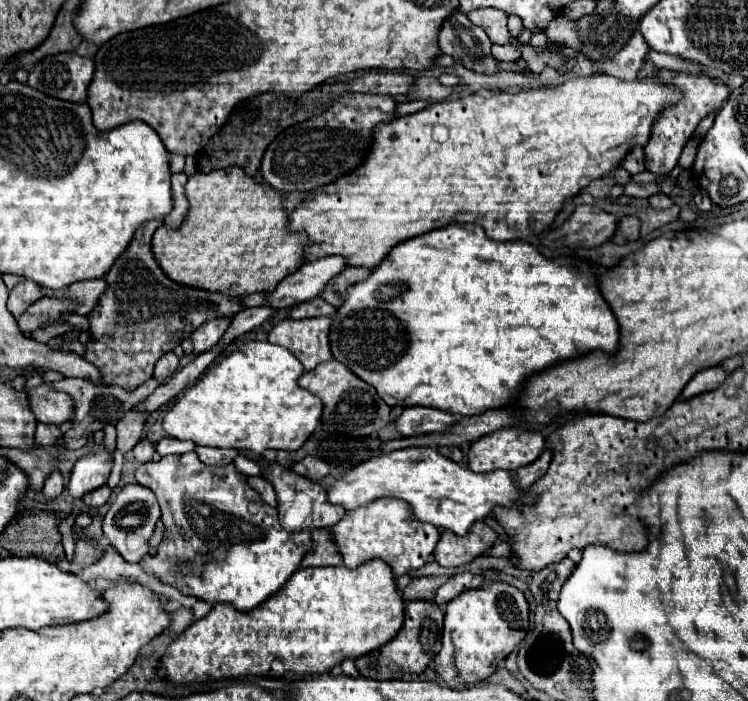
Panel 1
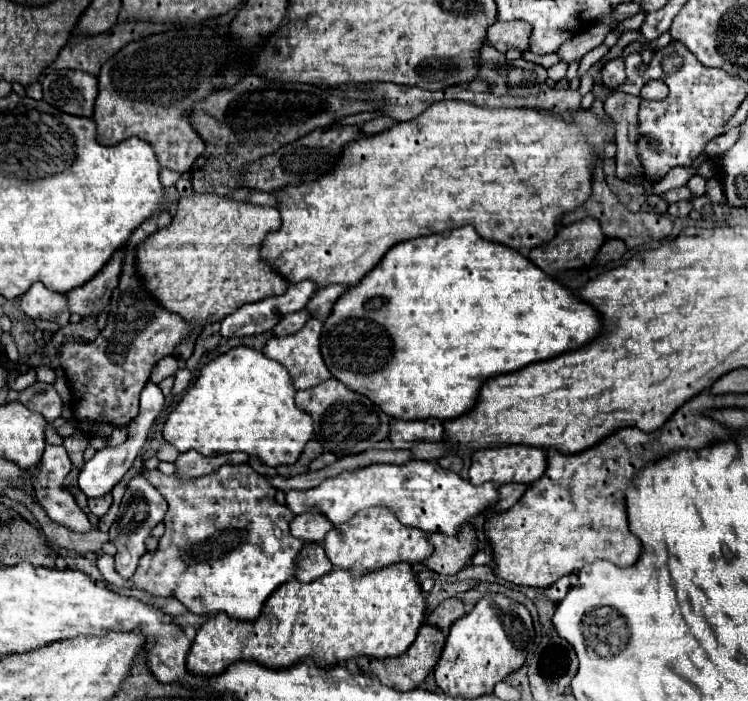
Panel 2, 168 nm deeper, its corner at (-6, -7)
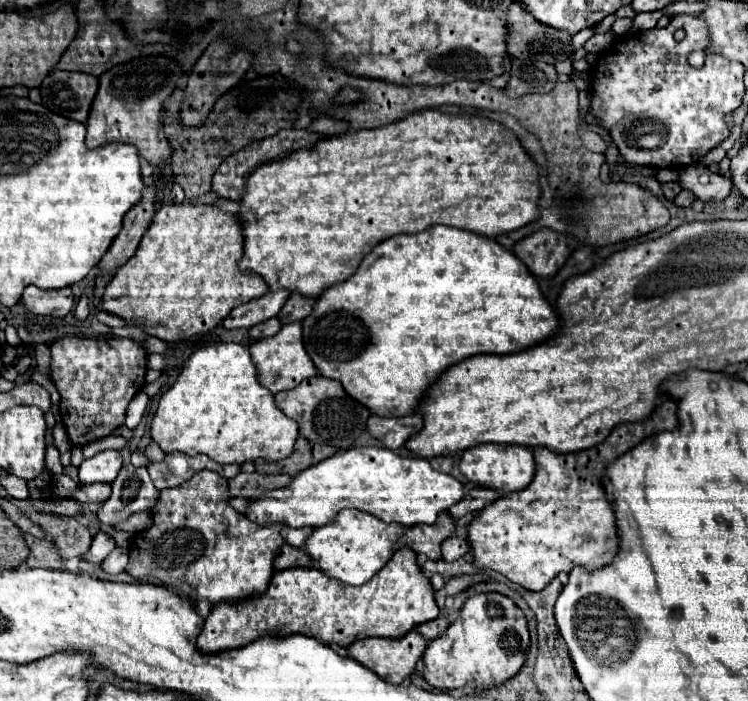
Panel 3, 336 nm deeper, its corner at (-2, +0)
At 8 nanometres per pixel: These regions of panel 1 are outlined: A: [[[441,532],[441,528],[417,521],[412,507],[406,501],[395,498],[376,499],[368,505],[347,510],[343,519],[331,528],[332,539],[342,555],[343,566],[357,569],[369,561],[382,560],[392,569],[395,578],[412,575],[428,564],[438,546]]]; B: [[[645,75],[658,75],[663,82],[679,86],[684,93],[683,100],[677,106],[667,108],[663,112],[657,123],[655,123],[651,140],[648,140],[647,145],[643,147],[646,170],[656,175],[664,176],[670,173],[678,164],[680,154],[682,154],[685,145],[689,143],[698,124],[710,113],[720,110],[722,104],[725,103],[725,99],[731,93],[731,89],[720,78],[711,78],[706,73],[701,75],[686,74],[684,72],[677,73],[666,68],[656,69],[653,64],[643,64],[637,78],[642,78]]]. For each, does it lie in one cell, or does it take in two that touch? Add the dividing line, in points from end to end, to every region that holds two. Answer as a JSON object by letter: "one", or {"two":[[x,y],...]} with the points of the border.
{"A":"one","B":"one"}

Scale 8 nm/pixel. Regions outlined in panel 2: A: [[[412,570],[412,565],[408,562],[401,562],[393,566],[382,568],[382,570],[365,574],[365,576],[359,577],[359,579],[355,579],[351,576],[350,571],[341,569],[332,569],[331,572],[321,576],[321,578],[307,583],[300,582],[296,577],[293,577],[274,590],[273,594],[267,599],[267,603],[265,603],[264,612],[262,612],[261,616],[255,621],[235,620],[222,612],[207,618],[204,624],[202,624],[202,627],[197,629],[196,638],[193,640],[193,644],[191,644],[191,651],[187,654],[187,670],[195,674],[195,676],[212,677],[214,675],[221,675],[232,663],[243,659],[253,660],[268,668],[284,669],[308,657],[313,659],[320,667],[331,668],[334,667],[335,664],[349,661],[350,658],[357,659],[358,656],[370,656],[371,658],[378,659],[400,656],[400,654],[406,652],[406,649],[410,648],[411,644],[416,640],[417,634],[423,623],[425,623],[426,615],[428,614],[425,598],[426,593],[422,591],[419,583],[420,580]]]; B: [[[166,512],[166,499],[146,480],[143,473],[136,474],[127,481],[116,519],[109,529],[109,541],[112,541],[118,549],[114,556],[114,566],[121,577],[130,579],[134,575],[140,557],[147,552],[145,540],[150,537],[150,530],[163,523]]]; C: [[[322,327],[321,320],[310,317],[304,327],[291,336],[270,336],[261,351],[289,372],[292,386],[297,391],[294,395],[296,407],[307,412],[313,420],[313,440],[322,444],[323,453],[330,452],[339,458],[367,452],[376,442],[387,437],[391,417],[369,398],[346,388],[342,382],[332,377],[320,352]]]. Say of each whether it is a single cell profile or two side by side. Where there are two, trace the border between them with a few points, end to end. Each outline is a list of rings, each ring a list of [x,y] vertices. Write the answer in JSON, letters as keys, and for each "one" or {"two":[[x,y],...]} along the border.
{"A":"one","B":"one","C":{"two":[[332,378],[330,377],[311,387],[297,391]]}}

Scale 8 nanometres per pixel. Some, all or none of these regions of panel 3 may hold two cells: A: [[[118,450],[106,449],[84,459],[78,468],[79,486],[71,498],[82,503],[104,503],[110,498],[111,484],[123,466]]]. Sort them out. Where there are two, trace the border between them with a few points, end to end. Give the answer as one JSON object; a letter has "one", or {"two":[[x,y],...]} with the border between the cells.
{"A":{"two":[[79,484],[89,484],[91,482],[108,482],[110,484]]}}

